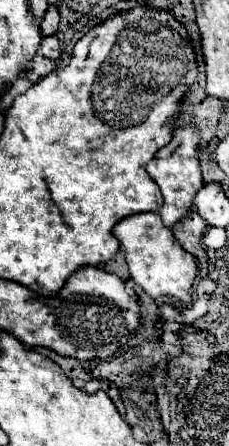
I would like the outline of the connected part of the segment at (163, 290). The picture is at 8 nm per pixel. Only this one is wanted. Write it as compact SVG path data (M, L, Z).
M141 212L129 218L123 218L115 228L113 236L121 242L125 250L125 260L131 272L131 280L143 288L151 298L159 296L175 296L183 302L191 300L191 286L197 278L197 262L195 258L181 248L171 228L161 222L157 212Z

